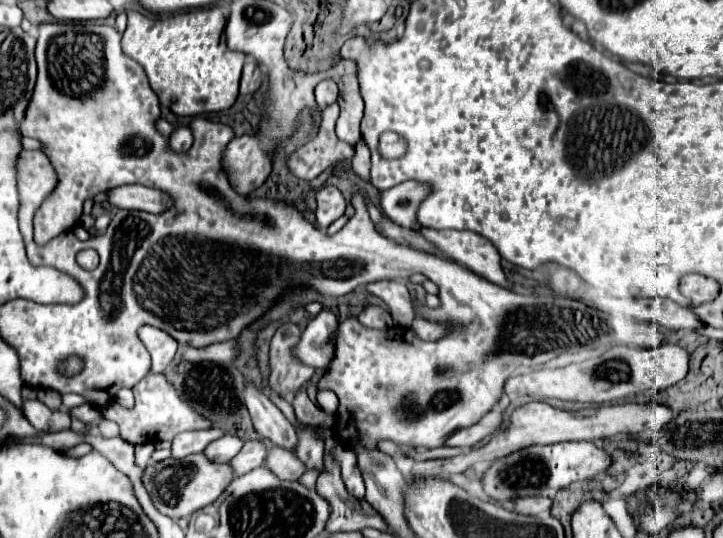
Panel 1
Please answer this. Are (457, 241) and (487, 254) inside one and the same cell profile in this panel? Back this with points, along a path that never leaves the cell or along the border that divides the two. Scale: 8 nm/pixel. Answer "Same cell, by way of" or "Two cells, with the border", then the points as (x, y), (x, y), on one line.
Same cell, by way of (465, 258), (483, 249)

